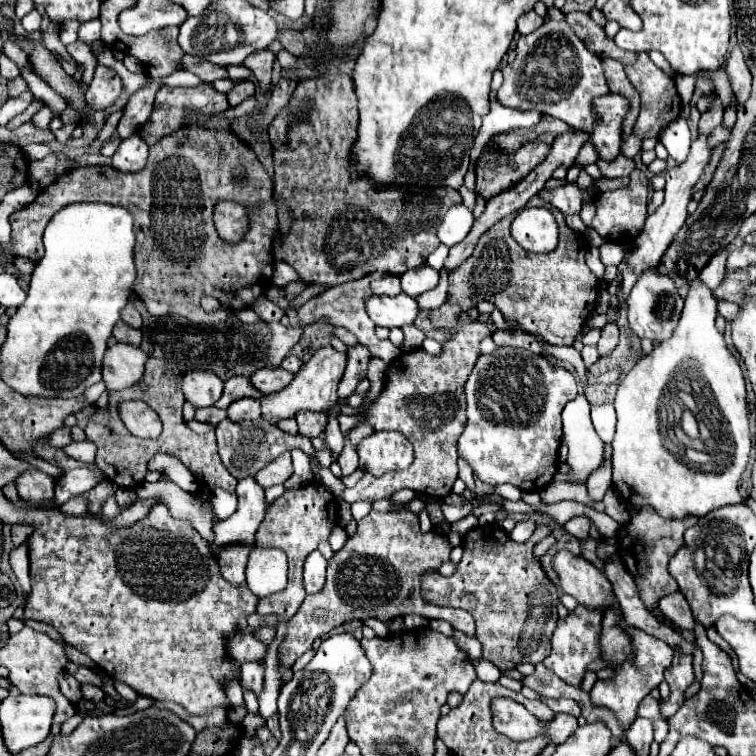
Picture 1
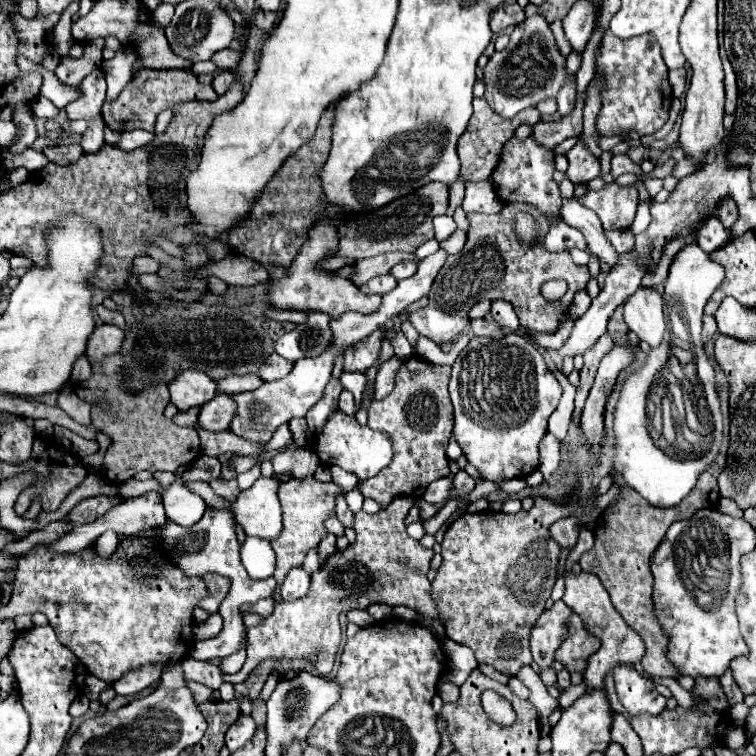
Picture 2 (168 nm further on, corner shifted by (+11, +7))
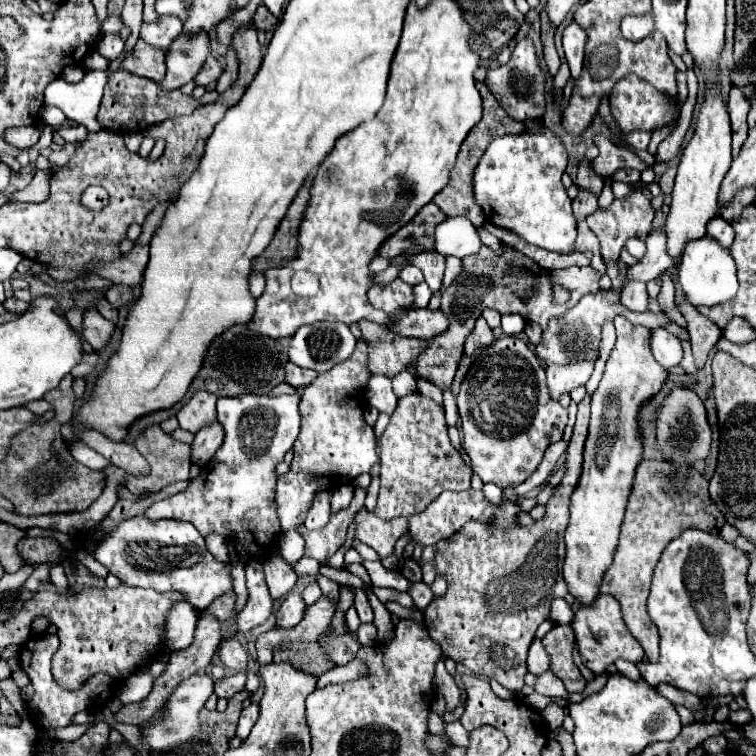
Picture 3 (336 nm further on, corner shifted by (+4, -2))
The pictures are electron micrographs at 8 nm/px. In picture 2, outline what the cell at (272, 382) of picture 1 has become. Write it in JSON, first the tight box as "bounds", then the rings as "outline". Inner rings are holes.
{"bounds":[258,353,294,381],"outline":[[[272,353],[272,355],[268,357],[268,361],[260,367],[258,375],[260,375],[264,381],[276,381],[276,379],[286,377],[286,375],[292,371],[292,367],[294,367],[292,361],[280,357],[278,353]]]}

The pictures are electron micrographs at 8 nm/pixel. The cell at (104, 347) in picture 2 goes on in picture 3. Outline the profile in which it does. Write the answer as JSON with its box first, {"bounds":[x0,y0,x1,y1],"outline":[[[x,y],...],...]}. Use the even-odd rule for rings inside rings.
{"bounds":[83,306,115,350],"outline":[[[91,306],[83,316],[83,338],[93,346],[93,350],[101,350],[111,342],[115,326],[105,320],[95,306]]]}

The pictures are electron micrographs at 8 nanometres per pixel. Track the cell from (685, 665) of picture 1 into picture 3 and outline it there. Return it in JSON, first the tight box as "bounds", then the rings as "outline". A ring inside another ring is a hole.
{"bounds":[599,460,725,662],"outline":[[[643,460],[637,466],[613,564],[603,574],[599,586],[601,594],[611,594],[621,604],[623,622],[643,646],[649,662],[659,660],[659,634],[647,614],[647,596],[649,596],[651,576],[663,548],[687,528],[701,528],[709,534],[717,534],[725,524],[725,516],[719,512],[719,508],[713,504],[709,496],[709,482],[695,468],[691,468],[685,488],[679,494],[665,492],[669,488],[665,488],[663,476],[669,476],[669,472],[673,472],[673,466],[659,460]]]}

